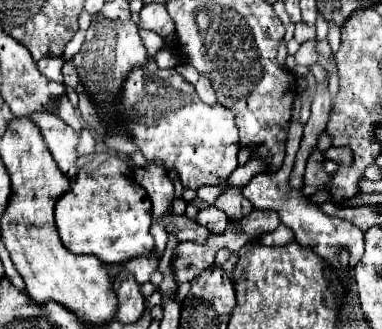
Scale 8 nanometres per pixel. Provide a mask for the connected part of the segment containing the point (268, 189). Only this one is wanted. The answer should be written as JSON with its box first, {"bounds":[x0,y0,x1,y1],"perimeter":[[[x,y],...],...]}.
{"bounds":[242,121,364,283],"perimeter":[[[294,121],[290,123],[290,129],[288,129],[288,143],[286,143],[286,159],[284,159],[284,165],[280,167],[278,173],[274,175],[266,175],[266,173],[258,173],[250,179],[250,183],[246,183],[242,187],[242,195],[256,207],[256,209],[274,209],[278,211],[280,215],[280,221],[284,225],[288,225],[294,235],[296,235],[296,243],[304,245],[304,247],[314,247],[314,253],[318,253],[326,263],[332,265],[332,269],[336,271],[338,279],[342,283],[346,283],[346,273],[342,271],[340,267],[340,251],[346,249],[350,253],[350,263],[348,263],[348,271],[352,271],[358,261],[362,259],[364,255],[364,233],[354,227],[352,223],[344,221],[344,219],[338,219],[338,217],[328,217],[324,215],[318,205],[310,203],[308,197],[304,197],[300,191],[292,191],[288,187],[288,175],[292,171],[292,165],[294,165],[294,159],[296,159],[296,153],[298,153],[298,147],[300,147],[300,139],[302,139],[302,123],[300,121]]]}

